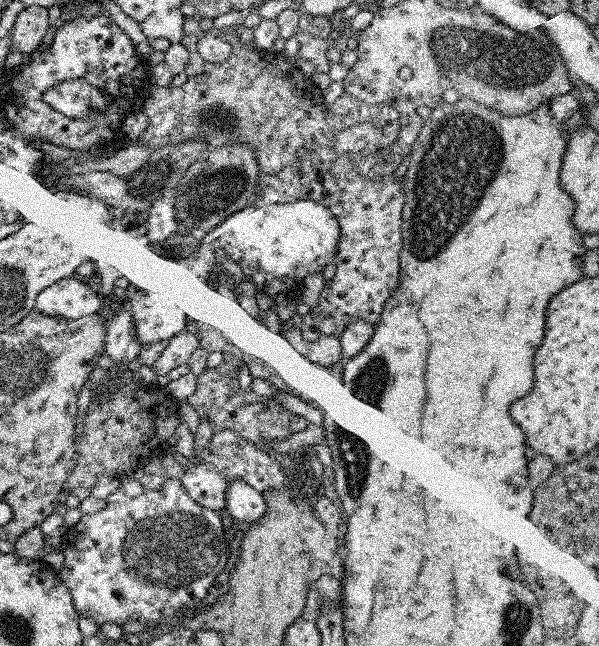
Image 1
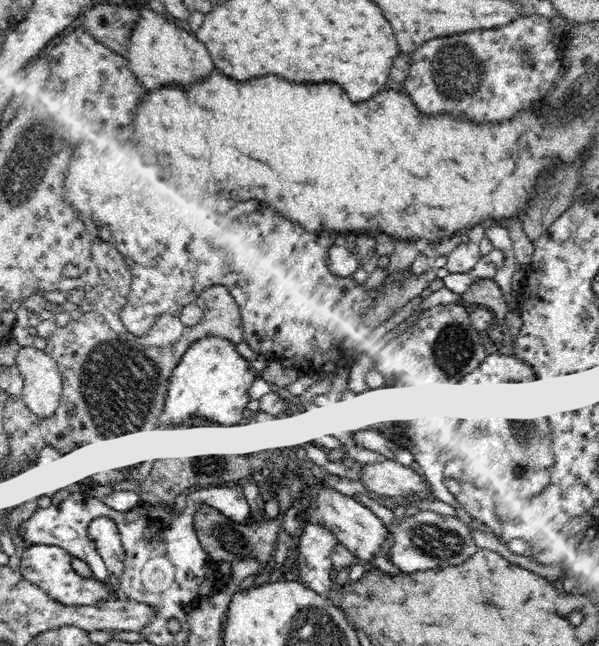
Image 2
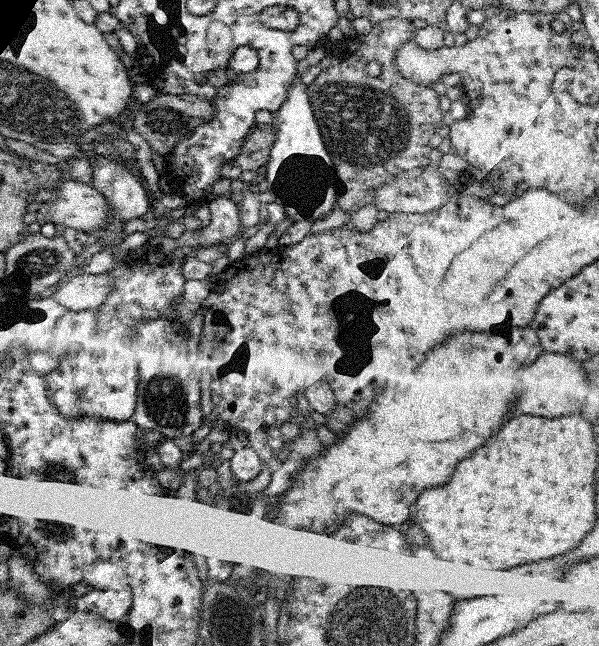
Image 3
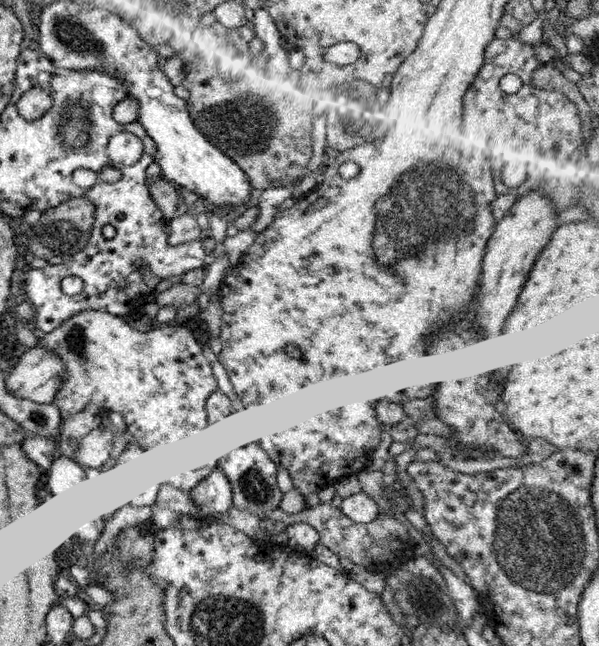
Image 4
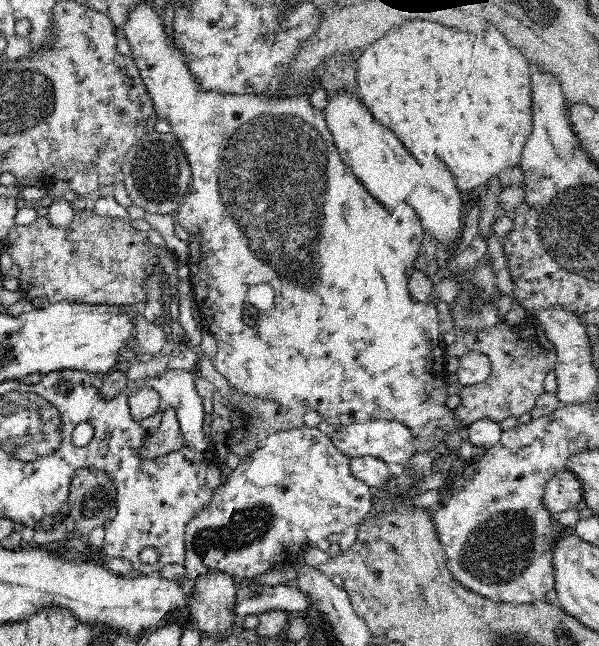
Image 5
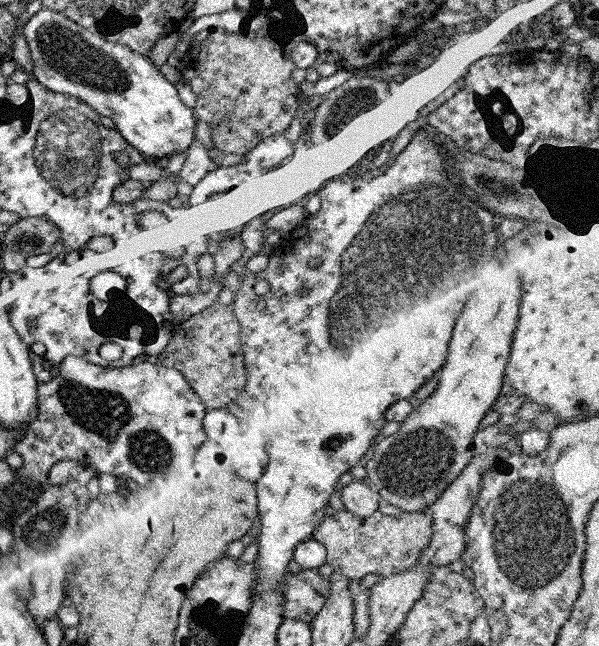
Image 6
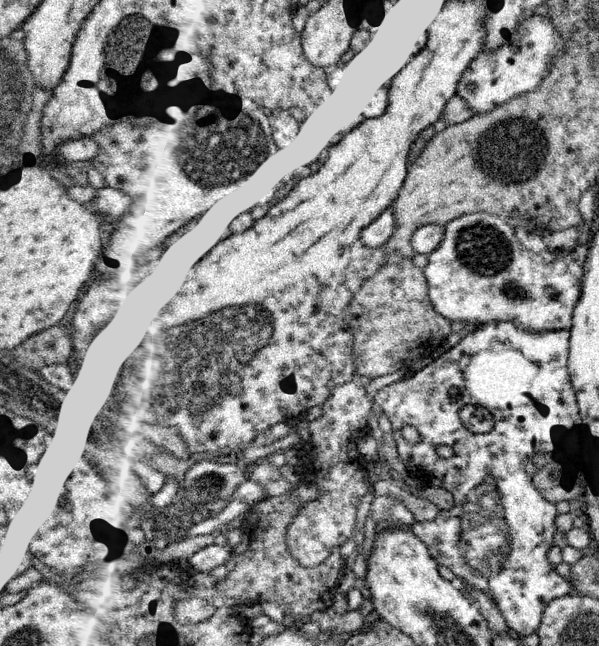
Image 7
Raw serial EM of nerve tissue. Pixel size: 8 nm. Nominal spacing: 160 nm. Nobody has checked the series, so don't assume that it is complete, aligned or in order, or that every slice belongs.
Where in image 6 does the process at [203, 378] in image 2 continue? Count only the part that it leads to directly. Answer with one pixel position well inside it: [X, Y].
[144, 107]

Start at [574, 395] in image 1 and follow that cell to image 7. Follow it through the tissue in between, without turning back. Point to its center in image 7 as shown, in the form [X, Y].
[8, 258]

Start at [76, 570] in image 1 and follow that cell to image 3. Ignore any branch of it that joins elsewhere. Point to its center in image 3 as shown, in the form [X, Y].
[105, 389]

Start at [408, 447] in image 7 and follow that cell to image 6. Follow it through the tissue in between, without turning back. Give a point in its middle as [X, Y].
[51, 159]

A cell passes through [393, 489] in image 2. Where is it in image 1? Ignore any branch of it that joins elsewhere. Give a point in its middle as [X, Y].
[178, 350]

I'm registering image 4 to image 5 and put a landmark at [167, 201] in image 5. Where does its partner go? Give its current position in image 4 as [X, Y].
[345, 141]

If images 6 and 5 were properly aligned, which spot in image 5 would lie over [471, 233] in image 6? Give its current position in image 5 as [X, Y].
[301, 132]

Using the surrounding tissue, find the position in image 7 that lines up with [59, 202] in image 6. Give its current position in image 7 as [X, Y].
[507, 504]

